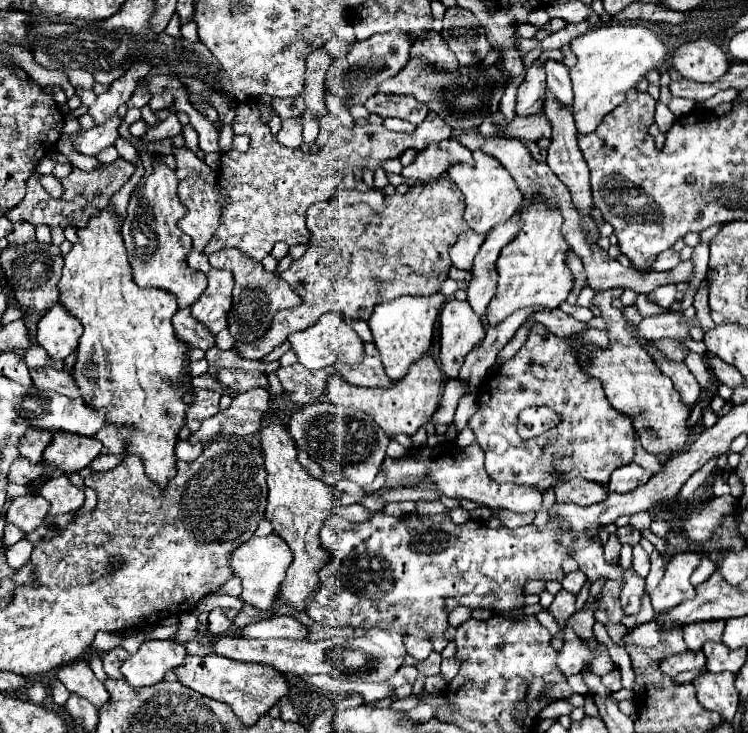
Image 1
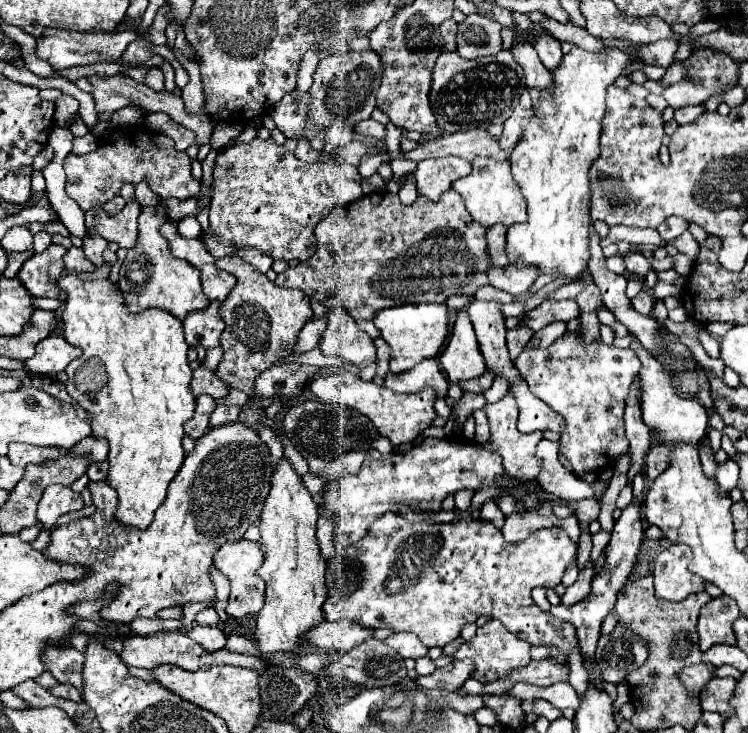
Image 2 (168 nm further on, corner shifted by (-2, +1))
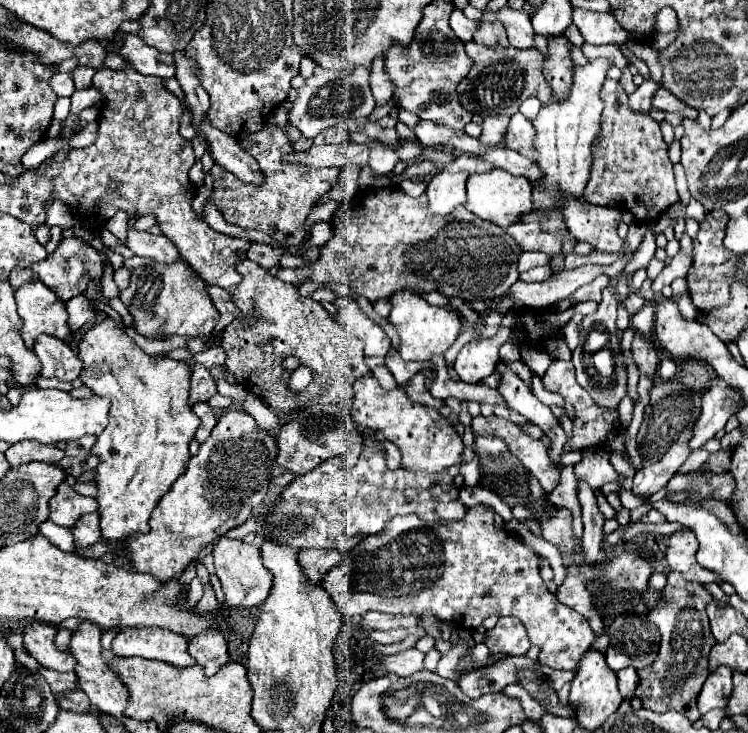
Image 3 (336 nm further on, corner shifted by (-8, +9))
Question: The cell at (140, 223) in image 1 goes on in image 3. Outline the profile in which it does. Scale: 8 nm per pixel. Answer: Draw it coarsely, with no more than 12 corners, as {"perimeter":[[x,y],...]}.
{"perimeter":[[185,264],[139,266],[119,298],[147,338],[207,338],[219,314]]}

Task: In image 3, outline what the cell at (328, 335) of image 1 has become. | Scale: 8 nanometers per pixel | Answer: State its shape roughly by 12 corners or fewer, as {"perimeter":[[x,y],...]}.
{"perimeter":[[351,296],[337,298],[335,320],[383,358],[391,342]]}

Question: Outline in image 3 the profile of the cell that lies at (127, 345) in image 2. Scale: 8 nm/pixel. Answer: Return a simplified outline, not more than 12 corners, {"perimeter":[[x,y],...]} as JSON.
{"perimeter":[[105,316],[77,348],[111,402],[101,538],[149,530],[199,418],[185,362]]}

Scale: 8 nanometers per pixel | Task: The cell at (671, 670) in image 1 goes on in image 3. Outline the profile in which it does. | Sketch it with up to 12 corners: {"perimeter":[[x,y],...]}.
{"perimeter":[[731,668],[709,672],[697,708],[701,714],[725,708]]}

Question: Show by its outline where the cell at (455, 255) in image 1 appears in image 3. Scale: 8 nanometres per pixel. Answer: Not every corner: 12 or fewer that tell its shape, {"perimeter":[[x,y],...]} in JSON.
{"perimeter":[[535,214],[507,228],[523,250],[561,252],[561,238],[541,230]]}

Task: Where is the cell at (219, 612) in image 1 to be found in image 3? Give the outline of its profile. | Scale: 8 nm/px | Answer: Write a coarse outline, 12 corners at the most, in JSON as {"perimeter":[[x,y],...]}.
{"perimeter":[[217,628],[197,634],[189,654],[213,676],[229,662],[227,640]]}

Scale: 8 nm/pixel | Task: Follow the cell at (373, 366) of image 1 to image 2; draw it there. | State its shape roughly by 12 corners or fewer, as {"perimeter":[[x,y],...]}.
{"perimeter":[[433,358],[389,372],[385,386],[405,394],[433,388],[445,398],[449,382]]}

